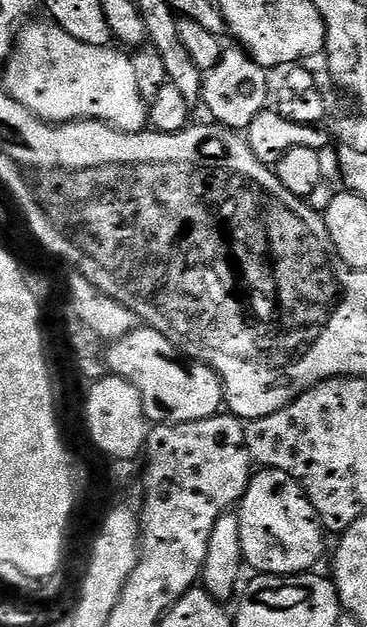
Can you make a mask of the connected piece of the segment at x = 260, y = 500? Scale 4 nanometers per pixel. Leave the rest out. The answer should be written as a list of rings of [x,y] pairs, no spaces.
[[[260,468],[237,506],[244,562],[259,575],[293,577],[310,573],[323,557],[325,530],[307,492],[285,471]]]

